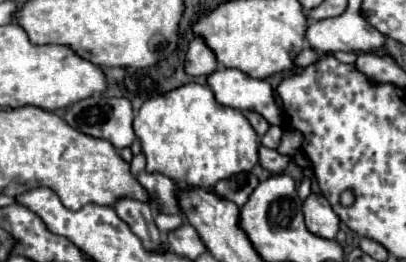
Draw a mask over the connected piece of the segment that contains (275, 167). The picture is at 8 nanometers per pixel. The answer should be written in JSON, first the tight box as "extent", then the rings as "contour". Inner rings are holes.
{"extent":[259,146,289,174],"contour":[[[259,146],[259,164],[269,170],[271,174],[281,174],[285,170],[285,166],[289,164],[287,156],[281,156],[277,150]]]}

